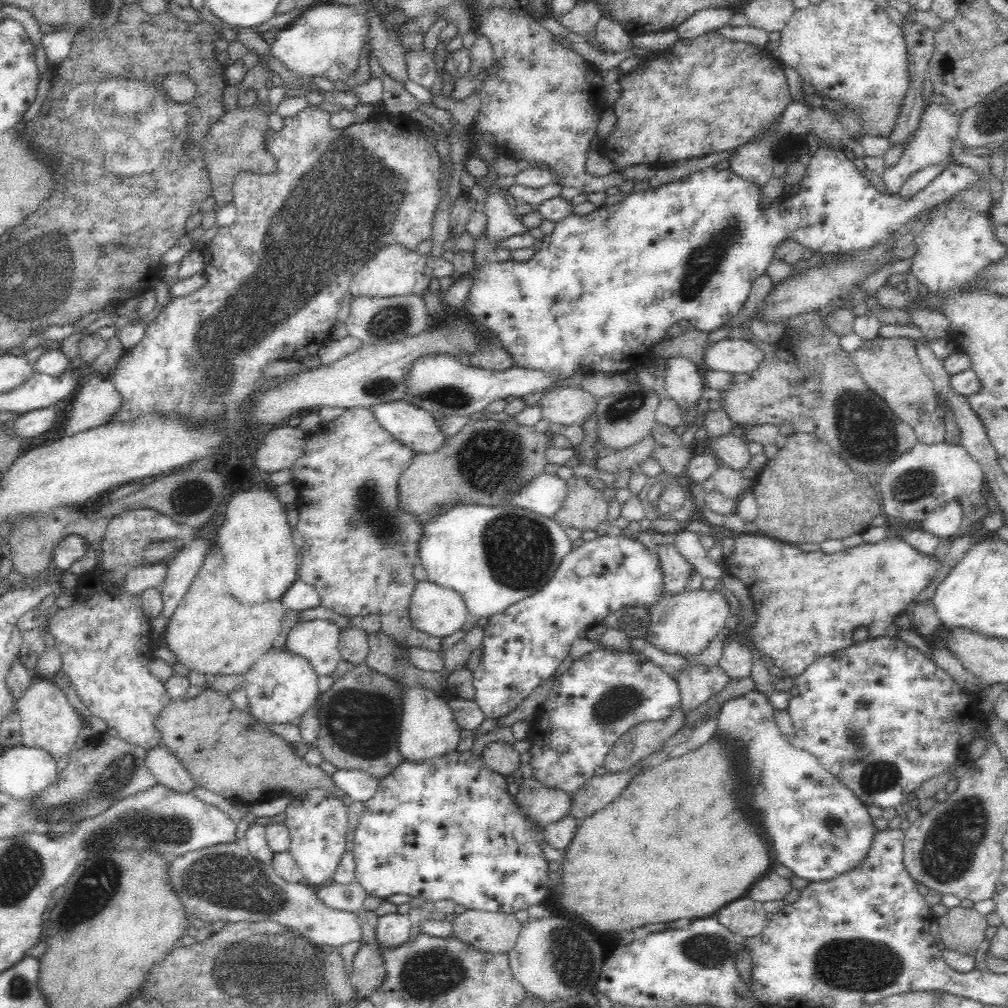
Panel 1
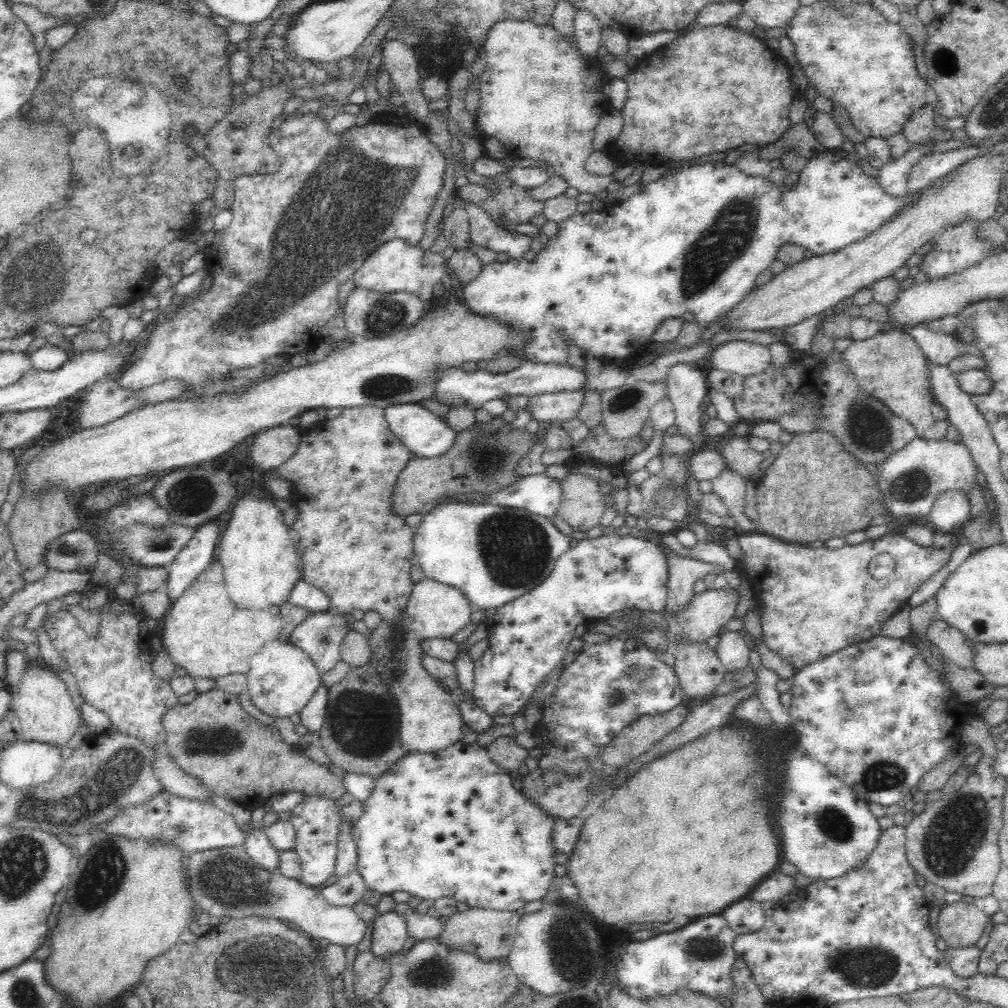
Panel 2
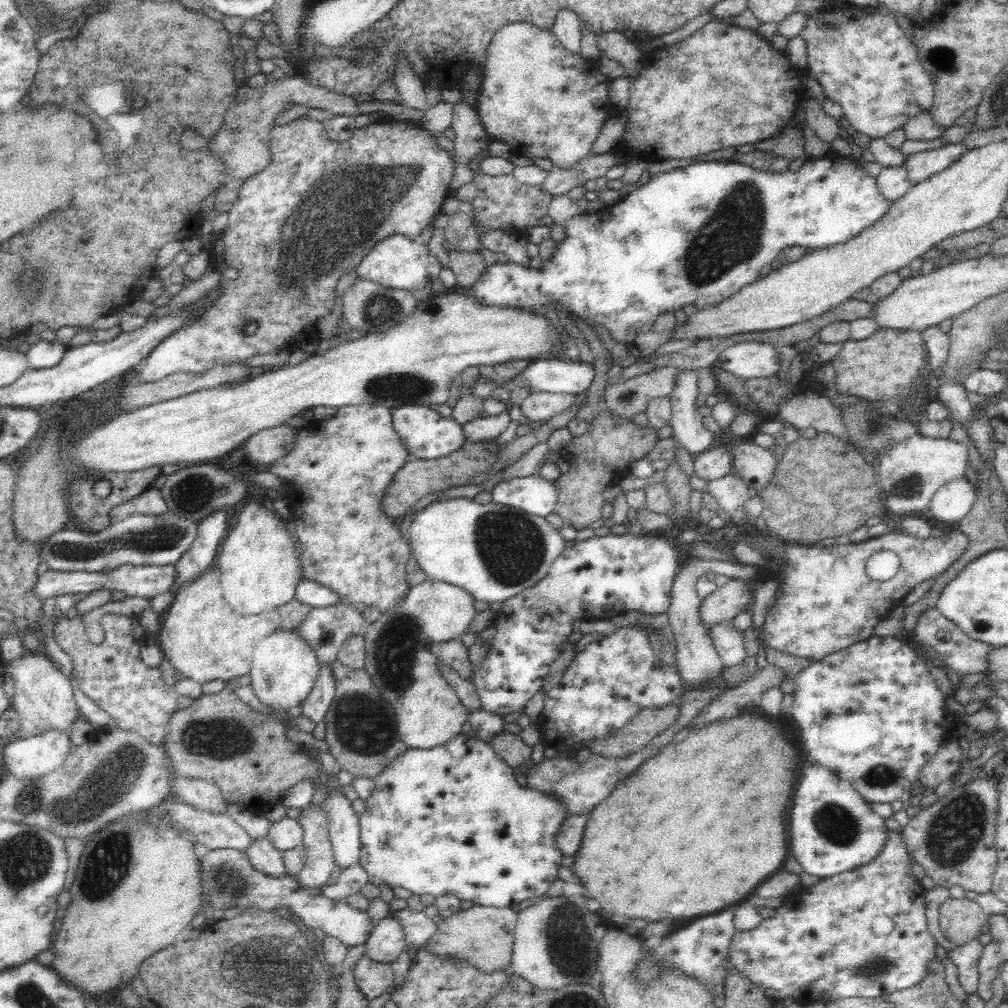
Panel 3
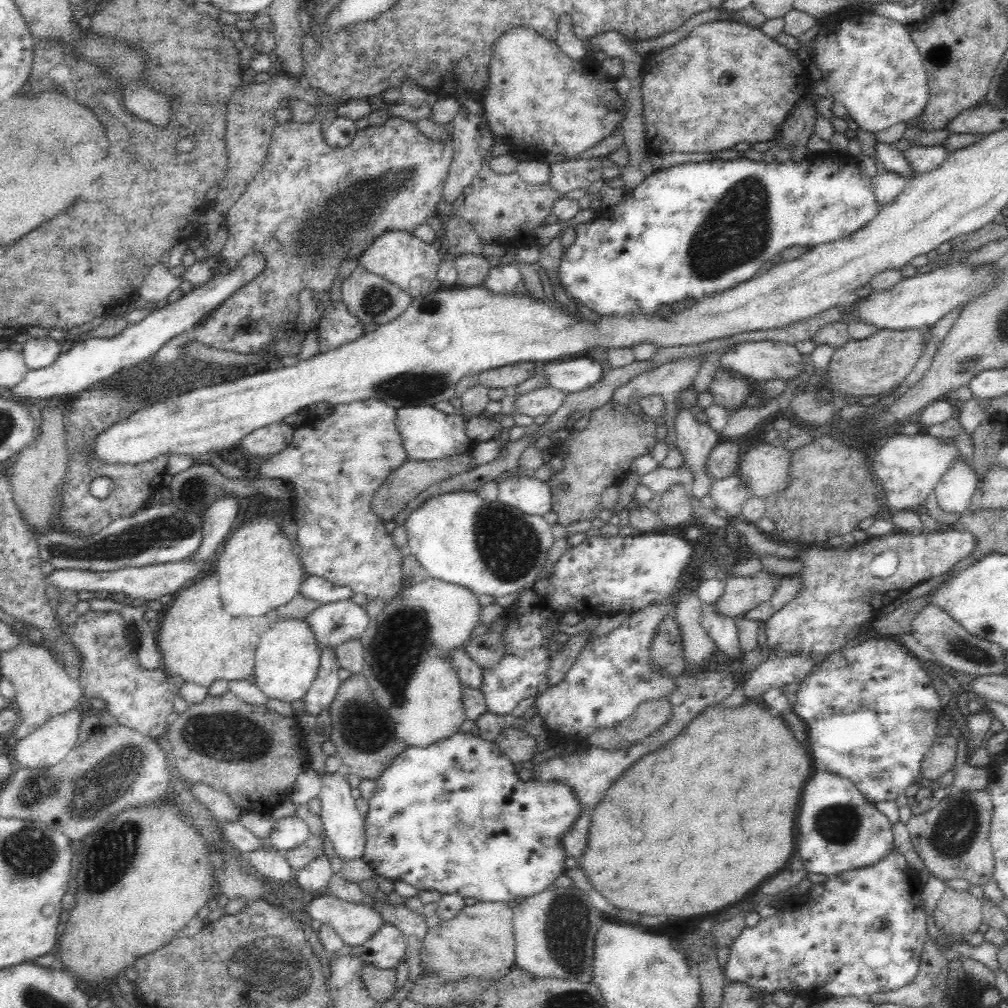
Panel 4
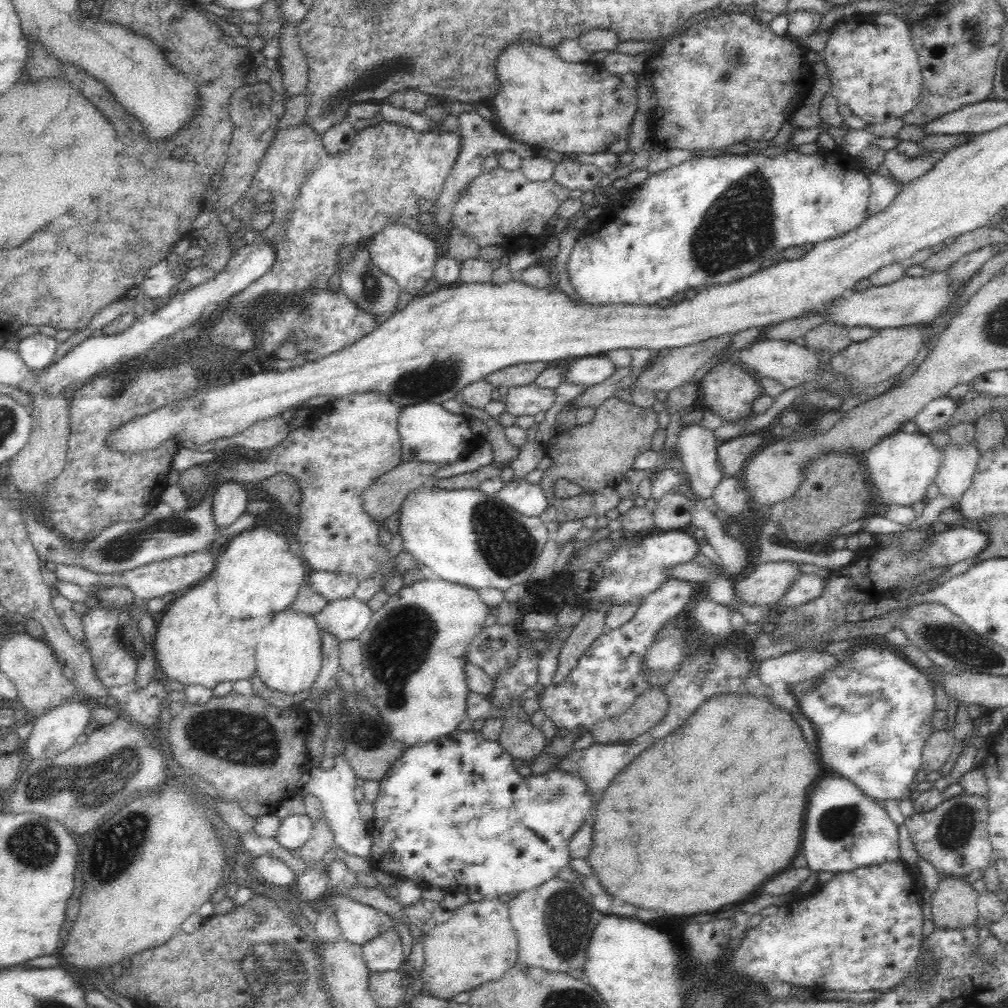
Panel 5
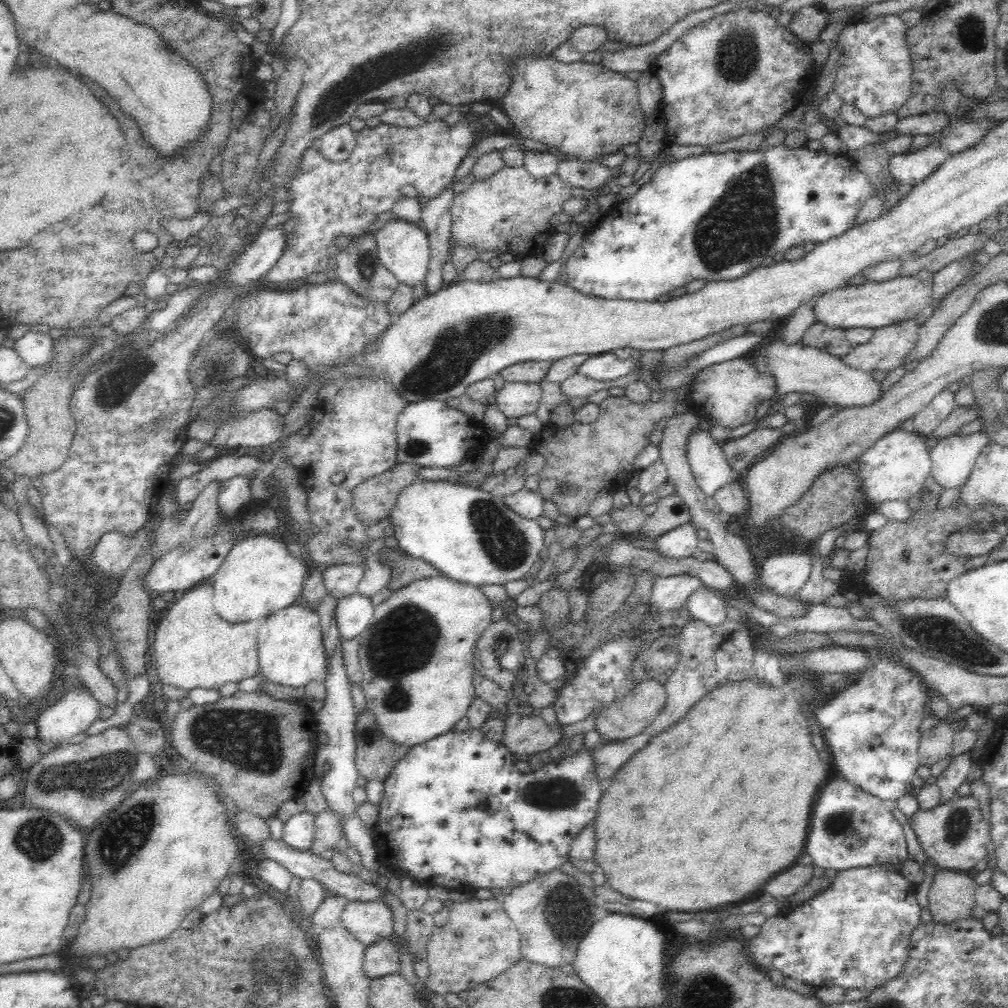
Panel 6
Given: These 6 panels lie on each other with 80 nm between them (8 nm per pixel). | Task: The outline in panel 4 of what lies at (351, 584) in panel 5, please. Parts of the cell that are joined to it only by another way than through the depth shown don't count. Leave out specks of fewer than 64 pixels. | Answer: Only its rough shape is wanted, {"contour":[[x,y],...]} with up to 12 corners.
{"contour":[[306,575],[304,599],[328,604],[352,597],[352,589]]}

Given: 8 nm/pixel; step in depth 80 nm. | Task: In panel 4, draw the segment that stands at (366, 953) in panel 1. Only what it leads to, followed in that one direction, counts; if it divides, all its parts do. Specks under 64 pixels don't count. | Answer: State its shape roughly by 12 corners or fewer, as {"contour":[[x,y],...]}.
{"contour":[[363,960],[360,979],[370,996],[384,1002],[396,988],[394,968]]}

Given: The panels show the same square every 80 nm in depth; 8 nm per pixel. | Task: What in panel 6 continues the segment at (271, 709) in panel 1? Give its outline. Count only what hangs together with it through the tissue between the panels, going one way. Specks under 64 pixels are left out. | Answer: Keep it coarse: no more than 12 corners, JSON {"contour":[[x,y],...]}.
{"contour":[[300,602],[257,634],[259,675],[298,688],[325,678],[321,620]]}

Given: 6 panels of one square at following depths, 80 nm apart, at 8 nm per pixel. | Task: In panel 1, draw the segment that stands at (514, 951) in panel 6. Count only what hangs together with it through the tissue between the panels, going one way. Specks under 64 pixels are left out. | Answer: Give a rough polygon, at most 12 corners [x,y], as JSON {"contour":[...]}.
{"contour":[[466,910],[454,938],[484,952],[511,951],[514,913]]}

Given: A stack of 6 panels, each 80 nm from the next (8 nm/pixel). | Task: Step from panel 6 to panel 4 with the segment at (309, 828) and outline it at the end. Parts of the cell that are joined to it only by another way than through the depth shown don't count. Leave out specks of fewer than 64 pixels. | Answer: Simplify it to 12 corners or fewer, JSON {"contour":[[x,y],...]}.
{"contour":[[300,818],[275,822],[268,840],[276,850],[296,848],[310,836]]}

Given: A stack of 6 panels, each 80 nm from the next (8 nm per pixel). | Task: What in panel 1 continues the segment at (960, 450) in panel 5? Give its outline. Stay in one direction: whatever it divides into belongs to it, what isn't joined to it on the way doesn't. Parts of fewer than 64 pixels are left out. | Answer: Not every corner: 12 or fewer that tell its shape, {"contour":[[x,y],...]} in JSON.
{"contour":[[950,501],[922,521],[922,529],[940,540],[958,532],[960,504]]}

